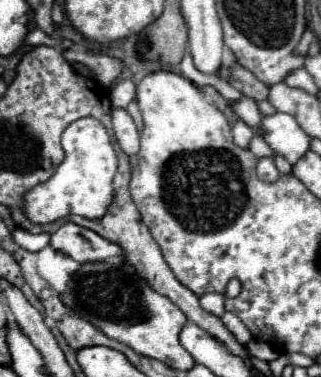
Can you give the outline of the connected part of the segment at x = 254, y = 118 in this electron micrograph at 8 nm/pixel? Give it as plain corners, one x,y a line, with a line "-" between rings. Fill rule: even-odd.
243,96
239,102
233,104
233,110
235,110
235,114
237,114
245,124
249,124
253,130
257,130
257,126
259,126
259,122
261,122
263,114
261,114
261,110
257,108
255,100

